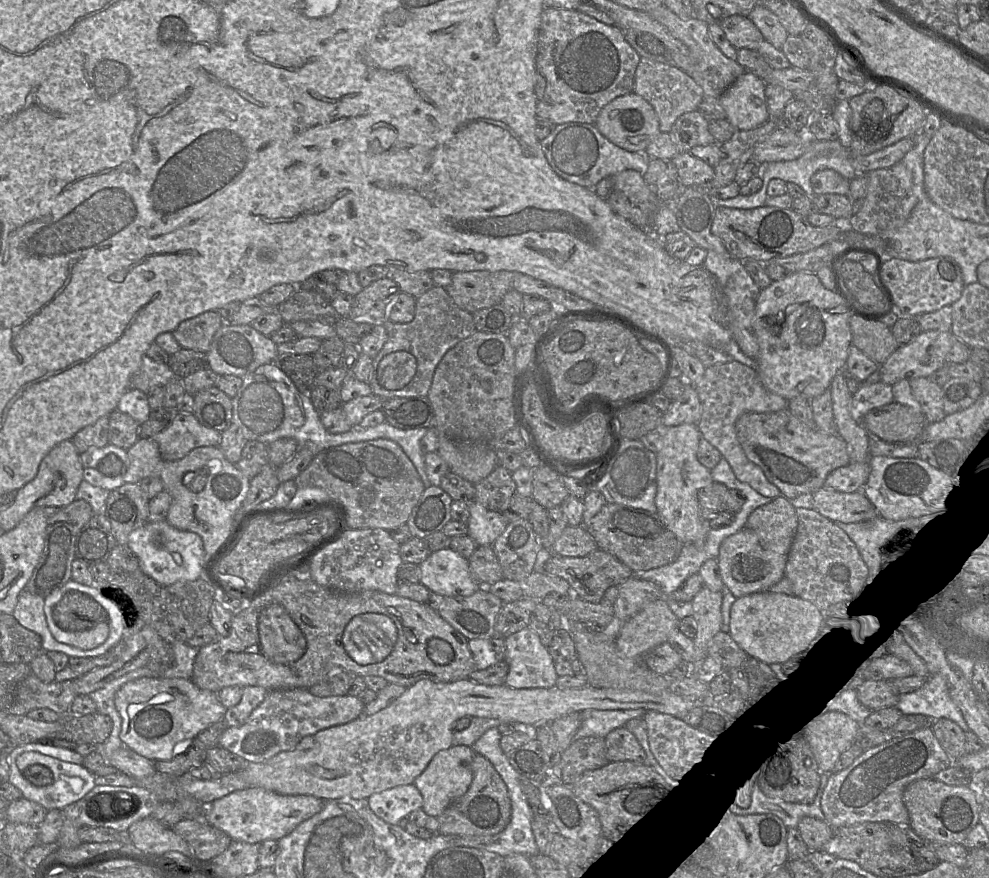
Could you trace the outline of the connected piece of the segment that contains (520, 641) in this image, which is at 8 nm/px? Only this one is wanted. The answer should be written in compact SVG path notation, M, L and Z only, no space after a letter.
M524 628L504 639L505 661L509 672L505 685L514 689L551 688L558 675L548 647L530 628Z

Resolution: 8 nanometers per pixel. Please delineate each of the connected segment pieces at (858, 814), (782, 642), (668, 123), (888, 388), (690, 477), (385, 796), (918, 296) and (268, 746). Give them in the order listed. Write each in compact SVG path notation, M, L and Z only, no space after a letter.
M931 727L918 729L864 751L848 768L830 773L821 799L826 823L833 829L866 822L910 826L903 792L913 781L934 778L954 761L941 747Z
M771 591L739 597L731 606L729 635L746 652L768 665L776 665L807 647L819 633L825 613L810 601Z
M643 57L636 68L633 93L643 97L653 107L662 133L669 132L682 114L698 109L704 98L702 88L684 71Z
M881 381L873 384L862 383L858 391L852 396L851 416L862 425L862 420L867 412L893 401L892 385Z
M682 423L677 426L670 426L670 427L659 427L654 430L658 430L660 434L660 450L656 453L656 483L657 483L657 493L655 497L655 504L657 507L657 513L663 520L663 522L667 525L667 527L675 534L678 540L680 540L684 544L693 544L694 546L703 546L707 533L709 529L708 521L704 520L700 514L699 509L699 491L706 486L710 485L713 482L712 476L711 476L711 470L703 466L697 459L697 449L699 445L699 440L701 438L701 433L698 429L698 426L696 424L688 424L688 423Z
M409 784L375 793L368 798L368 804L378 818L398 825L410 813L422 809L423 798L418 789Z
M886 257L881 272L882 283L888 288L893 299L893 310L900 317L917 317L957 301L964 290L961 268L950 257L936 257L910 262Z
M306 688L268 690L263 702L253 710L248 719L239 727L227 727L220 736L218 745L224 749L241 756L248 763L266 761L280 752L295 749L305 736L316 734L318 731L349 723L357 719L363 712L365 705L358 697L330 696L317 697Z

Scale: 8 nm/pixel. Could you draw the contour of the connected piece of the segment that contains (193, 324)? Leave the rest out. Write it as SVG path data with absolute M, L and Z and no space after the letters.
M215 310L203 312L182 321L172 335L183 349L207 353L213 336L223 325L223 320Z

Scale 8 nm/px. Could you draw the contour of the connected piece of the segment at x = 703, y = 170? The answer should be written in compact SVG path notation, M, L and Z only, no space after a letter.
M681 152L672 160L682 188L708 184L714 177L714 167L689 152Z

